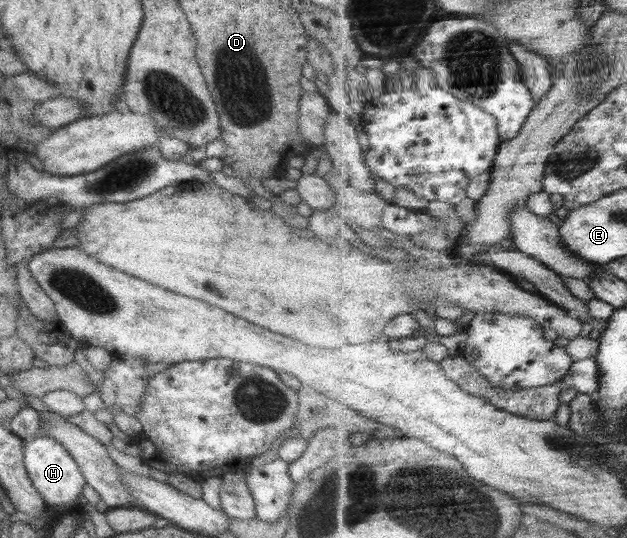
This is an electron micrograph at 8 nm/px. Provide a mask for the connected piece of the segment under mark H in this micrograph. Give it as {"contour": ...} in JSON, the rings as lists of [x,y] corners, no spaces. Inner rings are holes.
{"contour":[[[43,435],[30,439],[24,443],[22,461],[35,491],[39,493],[47,507],[60,507],[65,511],[77,504],[85,480],[79,466],[61,443]]]}

